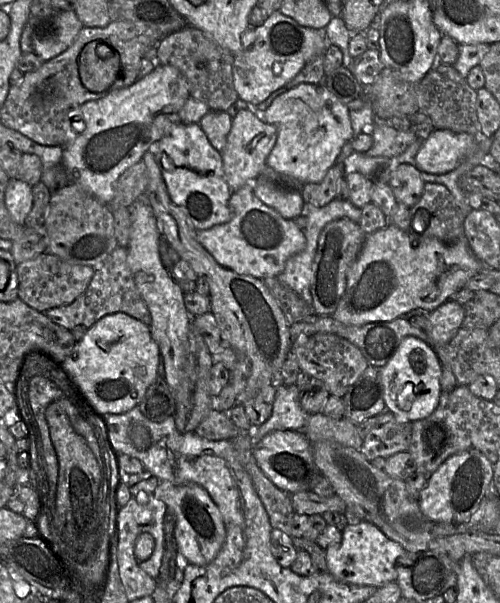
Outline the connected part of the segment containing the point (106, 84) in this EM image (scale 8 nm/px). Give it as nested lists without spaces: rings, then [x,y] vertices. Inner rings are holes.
[[[92,41],[88,43],[82,50],[79,57],[79,77],[82,84],[91,92],[100,93],[107,90],[113,85],[120,69],[119,54],[111,48],[112,55],[109,58],[100,58],[96,51],[98,44],[105,44],[99,41]]]

